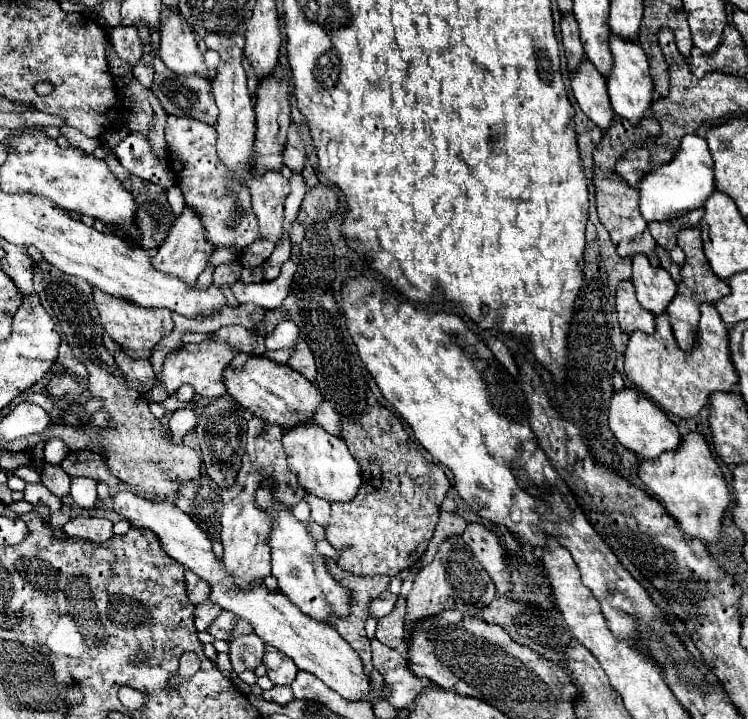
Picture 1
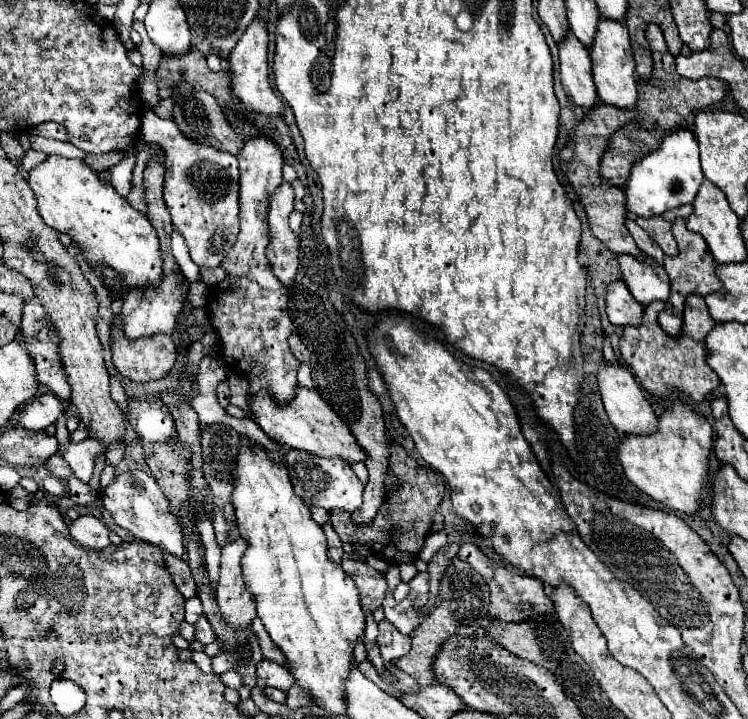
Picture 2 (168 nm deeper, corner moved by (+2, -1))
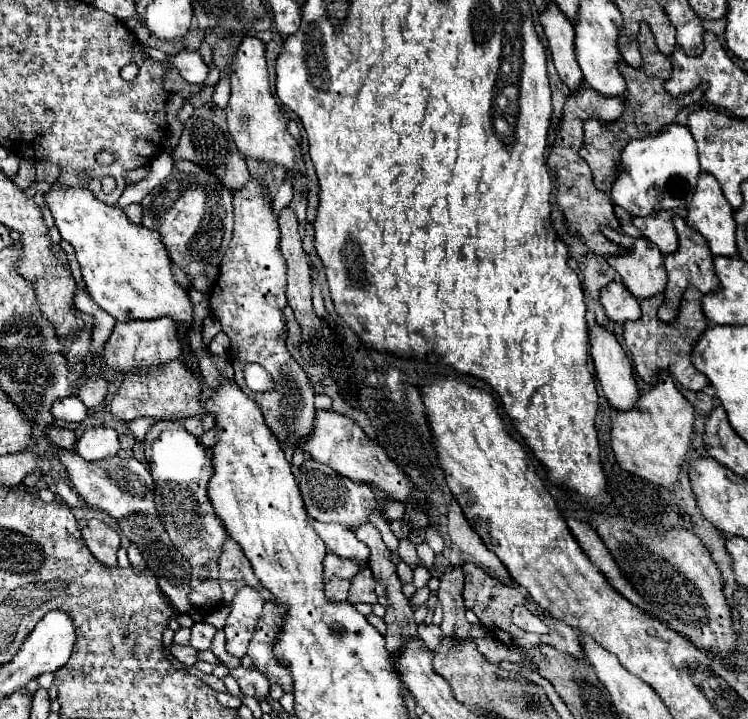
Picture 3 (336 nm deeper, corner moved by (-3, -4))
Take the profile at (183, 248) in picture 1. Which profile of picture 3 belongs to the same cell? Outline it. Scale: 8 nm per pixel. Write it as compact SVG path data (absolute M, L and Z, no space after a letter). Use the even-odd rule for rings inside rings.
M159 317L149 321L127 321L115 323L103 351L103 359L113 373L129 373L135 367L151 367L163 365L169 359L177 359L181 355L181 343L177 339L175 321L171 317Z

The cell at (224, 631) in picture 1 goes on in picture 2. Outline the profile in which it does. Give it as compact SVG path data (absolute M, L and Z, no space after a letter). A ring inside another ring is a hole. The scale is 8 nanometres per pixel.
M202 616L202 618L194 624L194 628L196 628L194 640L198 640L200 644L210 644L210 642L216 640L216 636L214 636L214 632L212 632L212 626L210 626L210 622L206 620L206 616Z

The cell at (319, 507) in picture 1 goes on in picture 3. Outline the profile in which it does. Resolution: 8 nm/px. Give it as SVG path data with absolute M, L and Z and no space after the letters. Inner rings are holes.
M333 577L327 583L327 595L331 599L347 599L349 587L351 587L351 581L349 579L337 579L337 577Z

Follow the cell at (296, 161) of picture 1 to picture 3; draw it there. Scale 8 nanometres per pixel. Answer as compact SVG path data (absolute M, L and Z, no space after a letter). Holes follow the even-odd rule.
M285 179L275 195L275 213L279 213L283 209L283 205L287 207L291 203L291 199L293 199L293 185L289 179Z

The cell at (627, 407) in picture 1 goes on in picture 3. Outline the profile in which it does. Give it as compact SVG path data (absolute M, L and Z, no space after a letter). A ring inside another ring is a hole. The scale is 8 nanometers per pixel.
M593 325L589 335L591 355L603 393L613 409L631 411L639 401L633 365L611 331Z

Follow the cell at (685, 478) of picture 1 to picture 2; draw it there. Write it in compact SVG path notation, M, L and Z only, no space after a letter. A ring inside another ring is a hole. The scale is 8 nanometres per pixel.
M674 400L658 416L658 428L650 436L624 436L618 448L618 460L626 478L644 494L662 502L664 506L694 514L706 490L708 454L712 448L712 426L704 416L690 406Z

